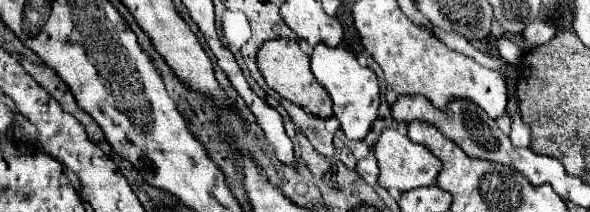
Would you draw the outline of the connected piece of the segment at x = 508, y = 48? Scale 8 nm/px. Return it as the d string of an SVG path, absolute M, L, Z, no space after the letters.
M497 38L497 48L499 48L499 54L507 60L507 62L511 62L511 64L519 64L521 62L521 50L511 42L511 40L507 40L507 38Z

